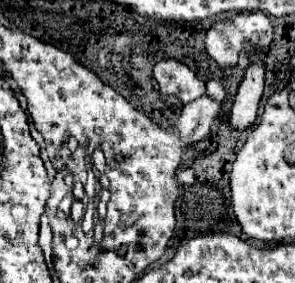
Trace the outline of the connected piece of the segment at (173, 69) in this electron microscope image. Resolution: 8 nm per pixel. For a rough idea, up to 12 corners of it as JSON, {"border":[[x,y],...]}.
{"border":[[161,60],[153,77],[163,96],[183,104],[203,96],[199,78],[177,60]]}

